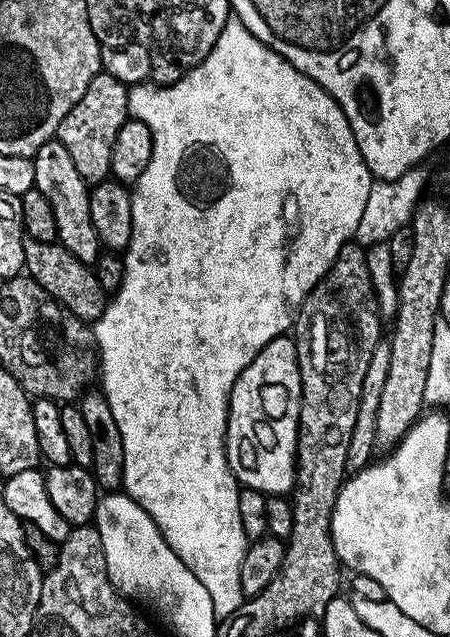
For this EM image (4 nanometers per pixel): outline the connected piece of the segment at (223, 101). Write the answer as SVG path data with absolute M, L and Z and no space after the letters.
M232 16L226 21L220 36L216 40L216 44L212 48L212 52L208 52L205 60L196 68L188 71L183 78L171 82L168 86L155 86L148 82L140 82L131 85L129 92L129 117L148 124L148 128L152 132L152 160L148 160L148 168L144 168L144 176L140 176L140 180L133 183L132 186L134 196L132 200L132 240L126 245L124 251L124 261L126 264L124 280L113 297L107 301L105 312L99 316L98 321L93 323L92 326L96 349L100 355L100 382L102 378L100 389L106 395L108 404L112 408L112 417L115 418L116 424L120 428L120 440L124 444L124 472L122 473L121 489L129 498L136 500L140 504L140 508L144 508L144 512L148 512L148 516L152 516L152 520L156 520L156 524L160 528L164 540L168 540L172 552L176 552L176 556L180 556L180 560L184 560L184 564L188 564L188 568L196 576L196 580L200 580L200 584L204 584L204 588L208 588L208 596L212 596L212 608L214 609L215 619L229 620L238 613L238 608L244 601L244 595L240 588L240 564L244 564L244 552L248 545L246 533L240 524L240 500L238 499L240 483L234 477L234 473L231 472L230 465L226 459L226 421L228 420L228 408L230 407L230 393L236 384L236 380L242 375L242 370L248 368L248 364L252 364L254 357L273 338L283 337L289 331L286 329L290 325L292 325L291 327L295 325L294 313L297 310L299 313L303 309L304 303L311 297L318 281L326 275L328 268L336 260L340 248L344 248L344 244L354 238L356 224L360 224L360 215L363 214L364 203L368 200L368 192L372 185L372 175L368 164L364 160L364 156L360 152L360 148L356 144L356 136L348 124L348 116L342 111L340 104L336 104L333 96L324 88L320 88L320 84L316 84L316 80L304 76L304 72L300 72L295 66L284 61L275 50L268 48L260 40L256 40L256 36L252 36L252 32L248 32L248 28L244 28L244 24L236 17Z

